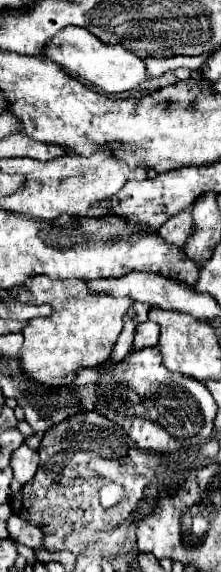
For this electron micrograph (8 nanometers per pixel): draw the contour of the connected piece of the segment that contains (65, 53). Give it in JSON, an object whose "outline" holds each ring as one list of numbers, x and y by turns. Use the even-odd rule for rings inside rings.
{"outline":[[72,25,62,29,52,39,52,45,48,45,48,49,44,49,44,55,48,59,52,59,54,63,58,63,70,75,80,77,94,87,100,87,104,93,122,93,122,91,138,87,142,81,148,79,146,63,136,53,132,53,130,49,124,49,122,45,102,43,88,29,80,29,80,27,72,27]]}

